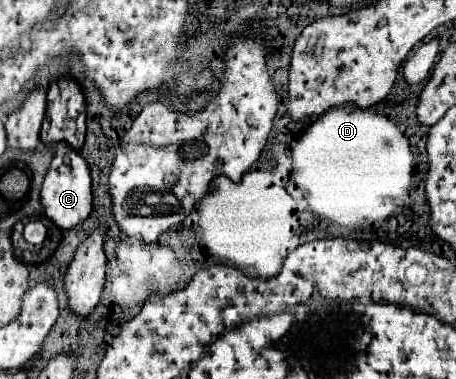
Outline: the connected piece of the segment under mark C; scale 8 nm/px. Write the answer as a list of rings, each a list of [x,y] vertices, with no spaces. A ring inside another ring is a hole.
[[[57,143],[57,147],[55,147],[55,157],[51,161],[51,167],[45,175],[43,189],[41,189],[41,205],[43,205],[45,217],[51,219],[59,229],[65,229],[65,231],[83,223],[93,211],[89,167],[87,167],[85,159],[79,155],[79,151],[75,151],[67,143]]]

